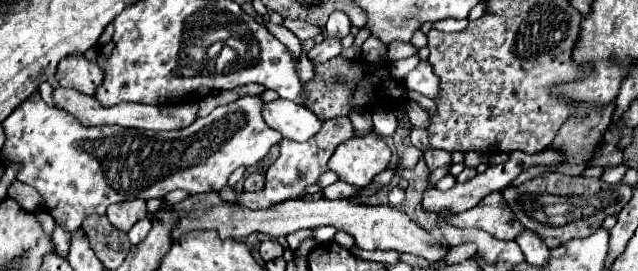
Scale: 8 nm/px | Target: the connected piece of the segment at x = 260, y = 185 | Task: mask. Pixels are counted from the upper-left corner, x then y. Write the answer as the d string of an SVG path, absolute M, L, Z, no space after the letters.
M256 171L244 179L244 191L260 191L264 189L264 173Z

